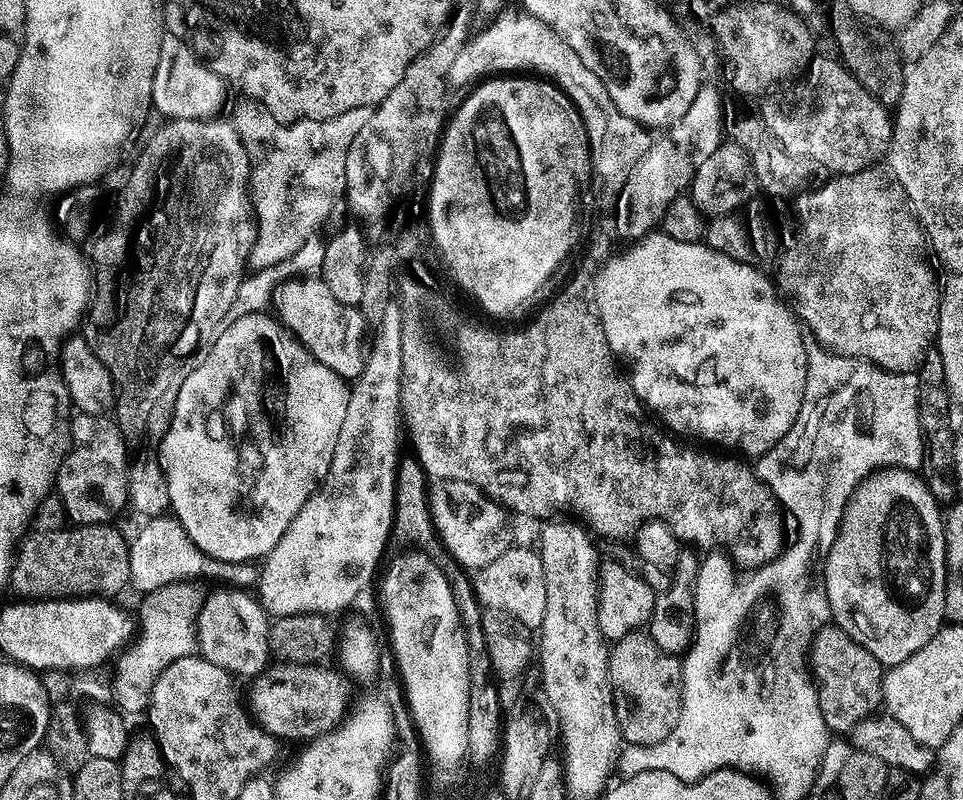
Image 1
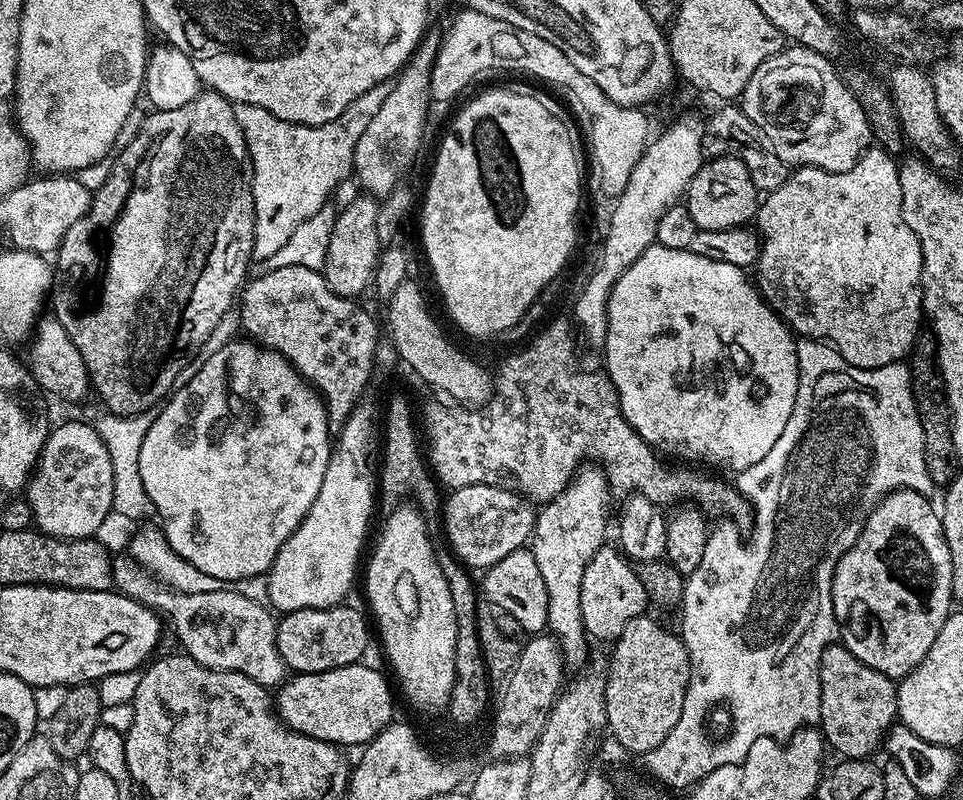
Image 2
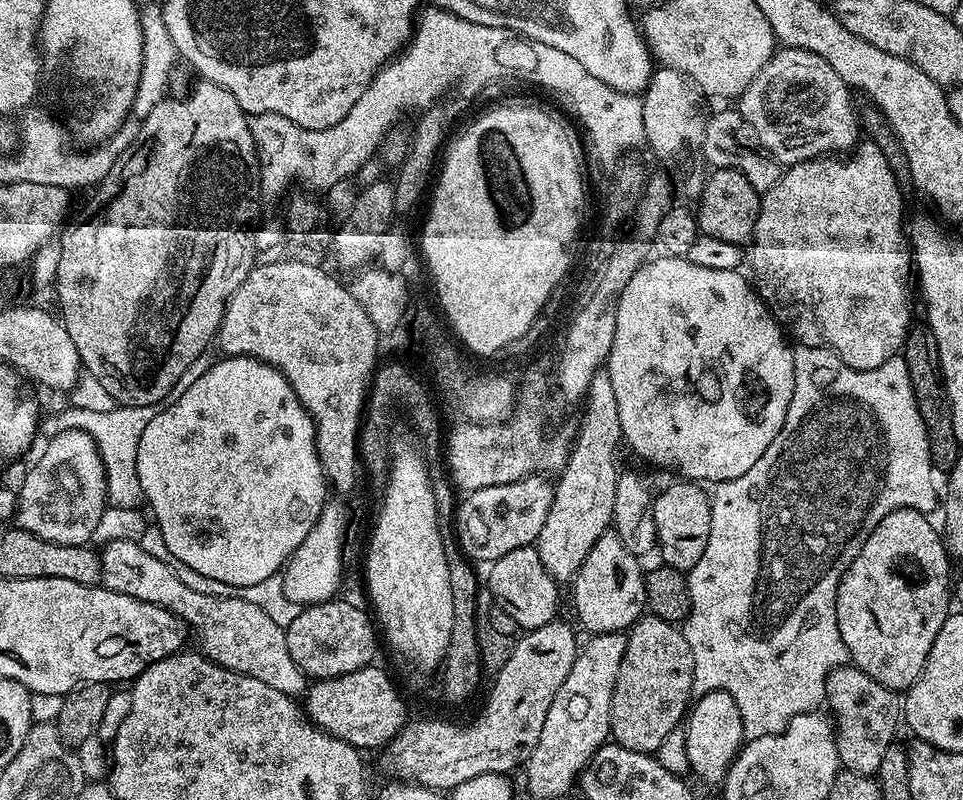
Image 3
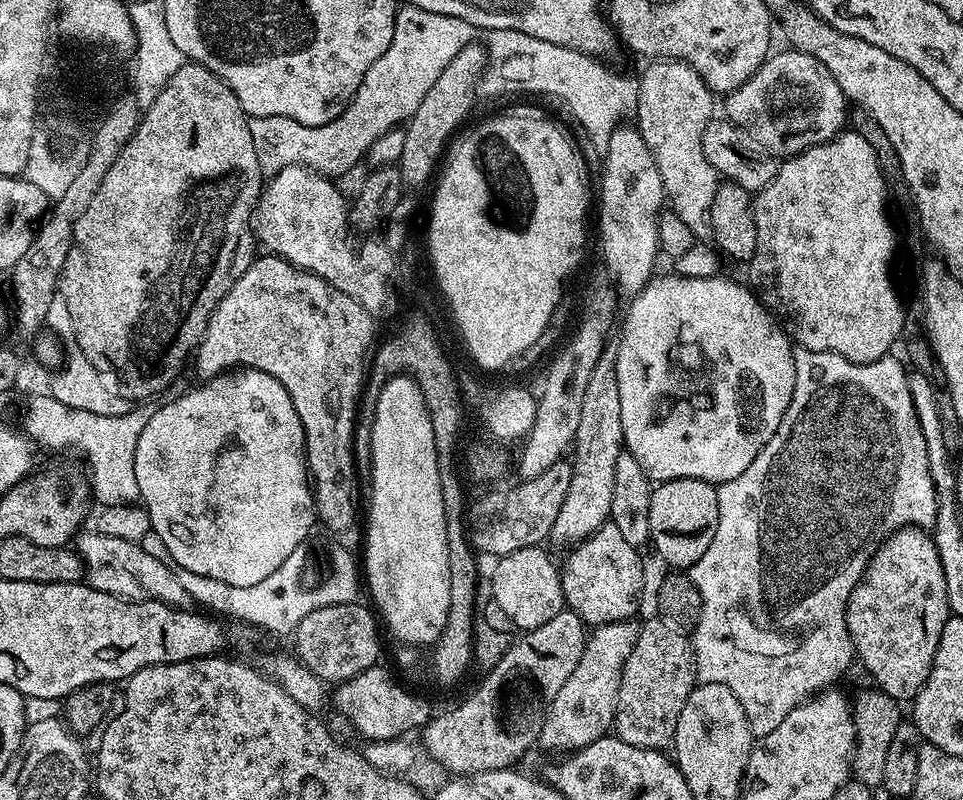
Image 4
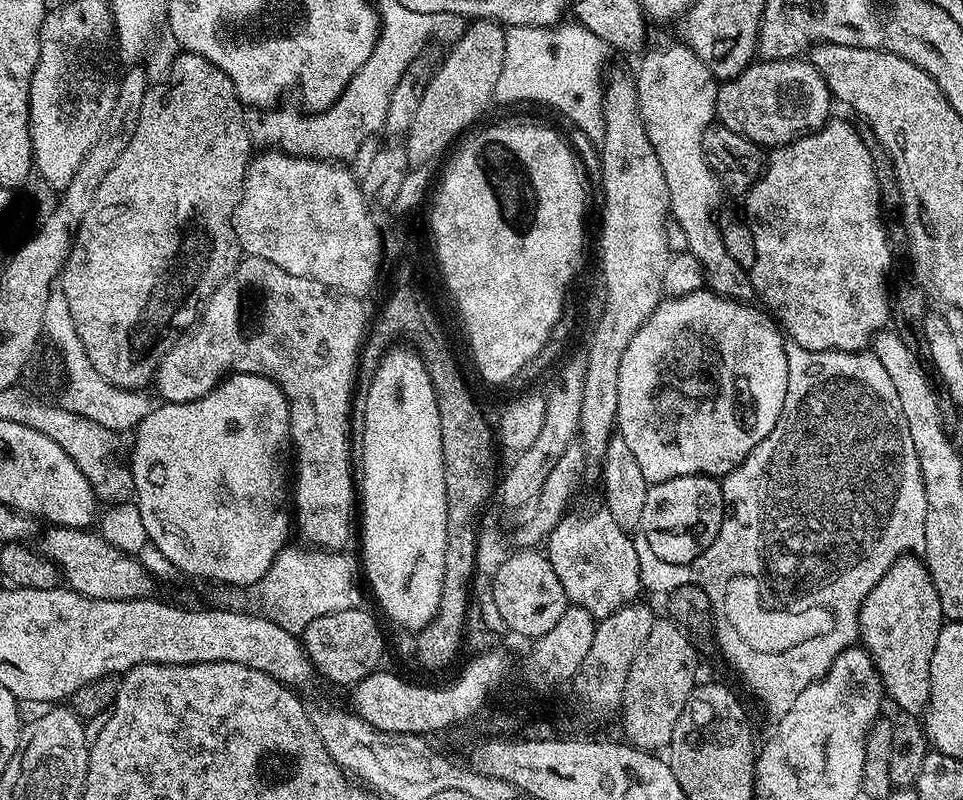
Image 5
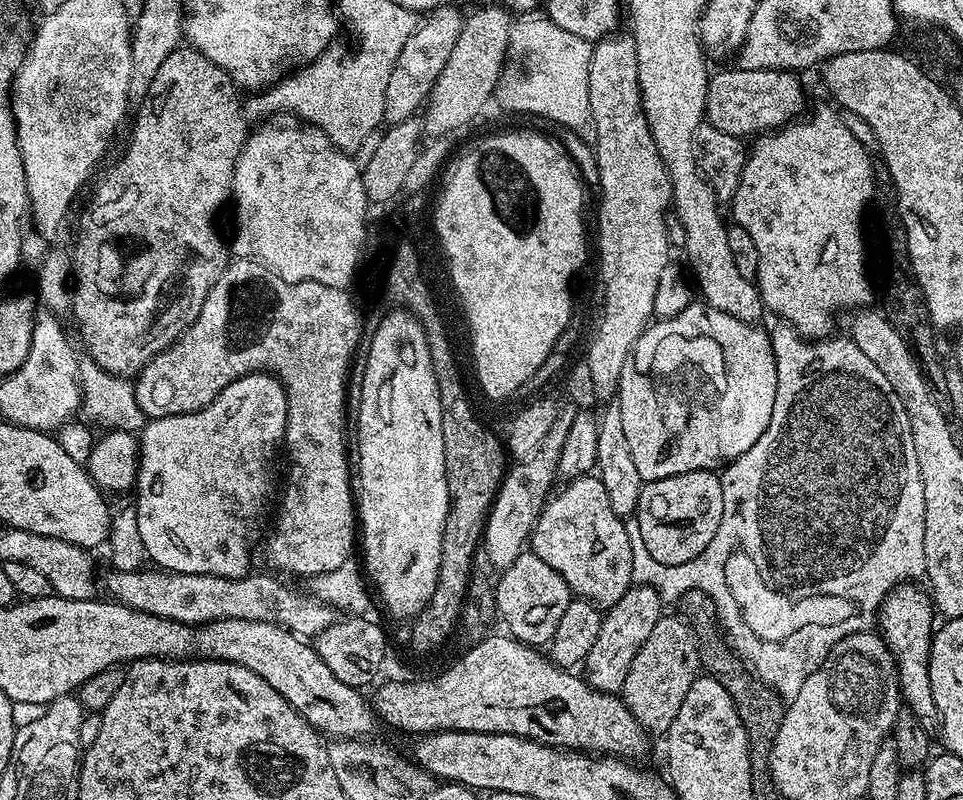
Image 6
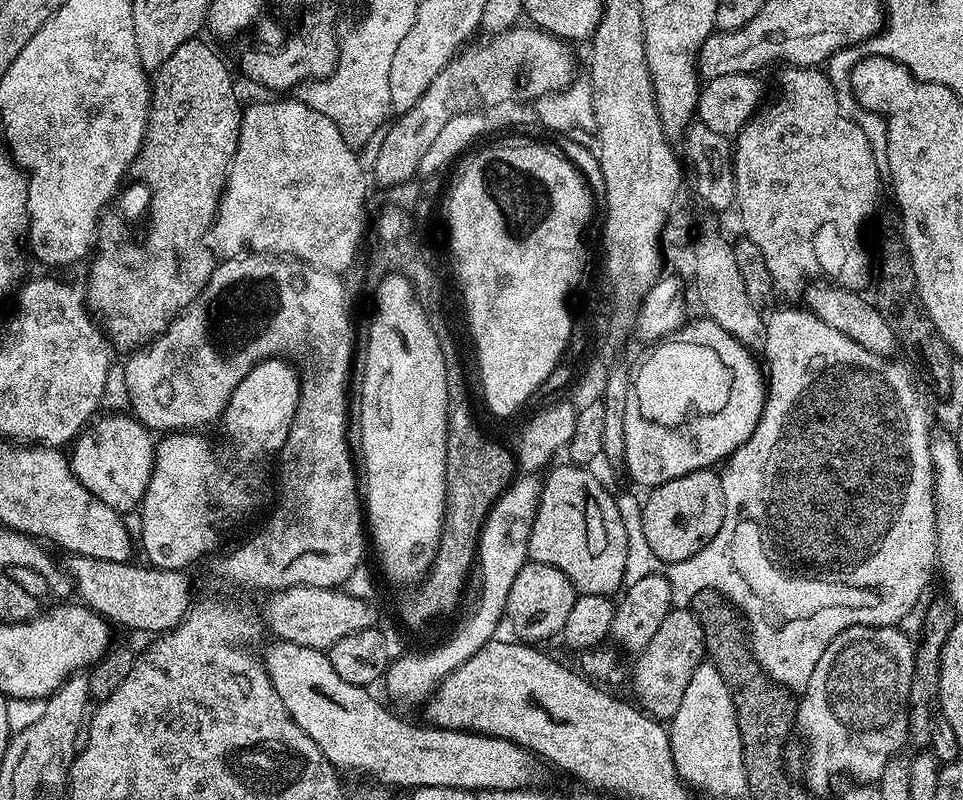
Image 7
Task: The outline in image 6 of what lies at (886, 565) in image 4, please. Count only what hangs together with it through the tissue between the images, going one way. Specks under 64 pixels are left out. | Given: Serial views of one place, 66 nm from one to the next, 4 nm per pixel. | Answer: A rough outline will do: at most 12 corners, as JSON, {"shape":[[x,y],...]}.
{"shape":[[923,587],[892,589],[878,632],[896,657],[900,695],[929,734],[934,605]]}

